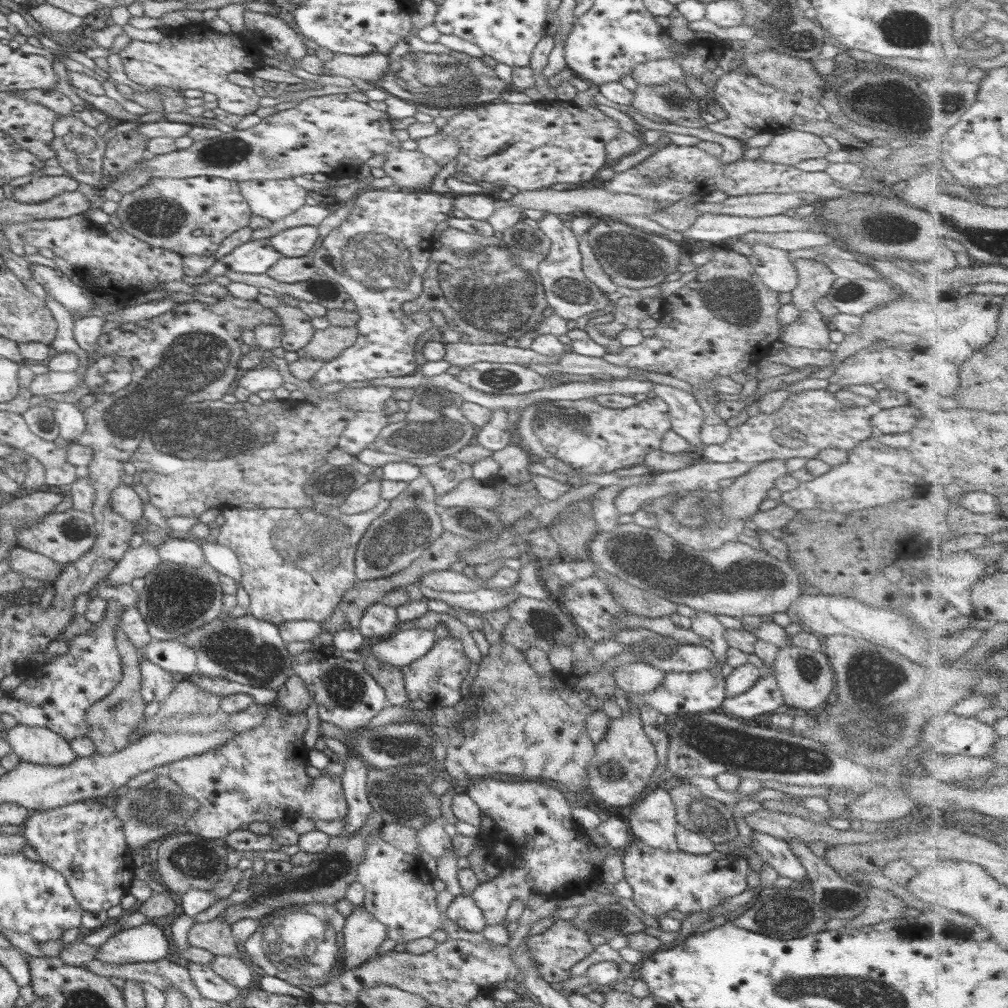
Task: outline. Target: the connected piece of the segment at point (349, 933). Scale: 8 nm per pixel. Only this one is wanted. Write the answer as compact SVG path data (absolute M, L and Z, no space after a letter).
M354 907L343 925L341 962L344 970L355 968L371 958L377 947L387 938L387 928L377 922L363 907Z

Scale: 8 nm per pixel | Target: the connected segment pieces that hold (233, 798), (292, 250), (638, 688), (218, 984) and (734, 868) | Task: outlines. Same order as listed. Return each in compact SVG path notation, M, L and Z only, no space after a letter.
M267 705L258 726L236 734L214 750L137 774L126 785L135 789L158 777L169 778L199 804L197 814L192 820L185 821L182 830L203 839L225 839L241 824L265 822L275 828L266 836L279 847L297 845L300 836L290 825L297 818L330 821L343 819L347 814L340 776L316 782L306 774L308 750L302 740L306 728L305 714L289 714L277 706Z
M297 226L287 228L268 238L269 245L282 257L303 257L310 250L318 237L318 228L313 226Z
M641 661L613 667L613 680L623 691L644 693L661 685L665 672Z
M187 961L183 962L183 965L187 969L197 993L203 999L228 1004L228 1002L231 1002L240 992L240 990L234 988L232 984L225 982L223 978L217 976L207 964L202 965Z
M638 839L622 848L623 878L632 888L630 898L635 906L649 916L659 916L667 910L677 910L681 914L709 912L725 898L730 898L747 889L745 876L749 873L746 856L723 855L709 852L709 855L658 850Z

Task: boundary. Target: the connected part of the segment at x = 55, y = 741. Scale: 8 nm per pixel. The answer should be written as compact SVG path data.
M17 724L7 730L6 741L19 761L59 767L76 760L68 742L51 730Z

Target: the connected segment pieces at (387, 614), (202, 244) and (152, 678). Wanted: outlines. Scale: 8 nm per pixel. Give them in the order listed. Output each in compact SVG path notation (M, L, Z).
M377 600L364 610L357 629L363 638L391 637L397 631L397 621L396 609Z
M209 176L153 178L143 187L125 193L115 216L125 233L178 256L212 256L227 236L246 228L251 210L239 192L238 182Z
M147 659L139 660L139 670L141 670L140 678L140 695L141 699L146 703L157 701L158 705L173 691L176 682L174 678L178 677L169 674L166 670L149 662Z

